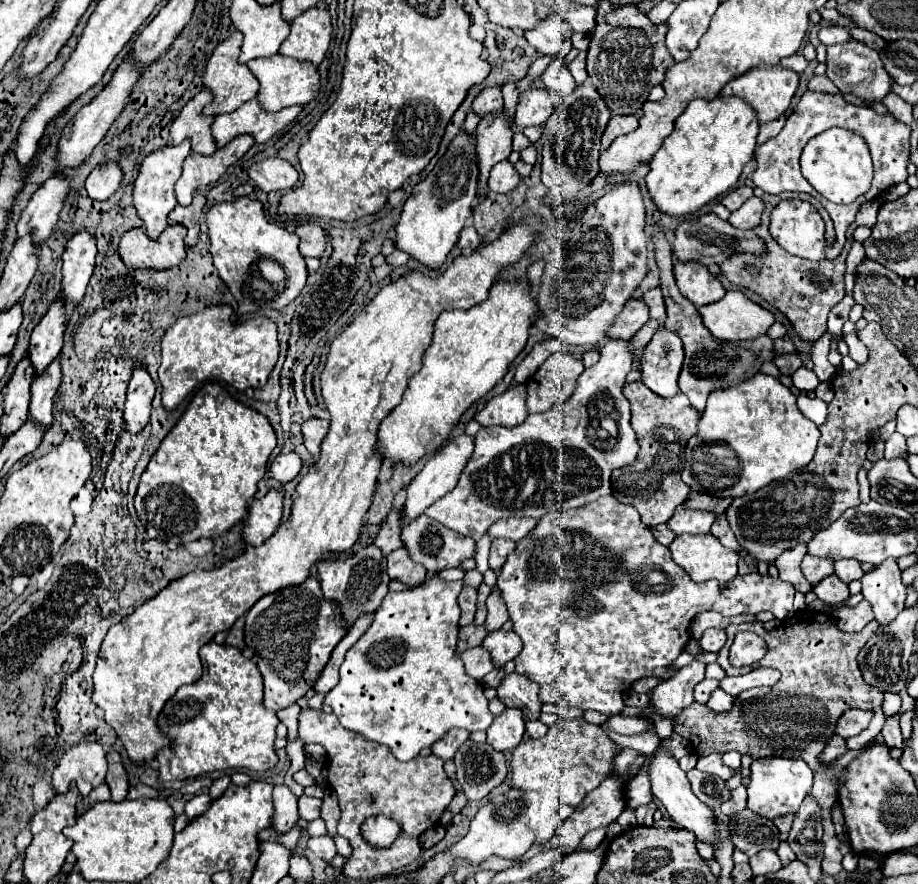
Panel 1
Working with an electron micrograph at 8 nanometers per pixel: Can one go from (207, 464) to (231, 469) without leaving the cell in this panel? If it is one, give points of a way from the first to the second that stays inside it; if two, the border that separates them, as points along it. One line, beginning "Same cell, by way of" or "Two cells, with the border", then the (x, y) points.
Same cell, by way of (221, 460)

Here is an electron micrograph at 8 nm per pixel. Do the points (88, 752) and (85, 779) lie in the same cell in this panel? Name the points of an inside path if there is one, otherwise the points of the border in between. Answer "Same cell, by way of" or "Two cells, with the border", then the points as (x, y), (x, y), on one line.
Same cell, by way of (86, 766)

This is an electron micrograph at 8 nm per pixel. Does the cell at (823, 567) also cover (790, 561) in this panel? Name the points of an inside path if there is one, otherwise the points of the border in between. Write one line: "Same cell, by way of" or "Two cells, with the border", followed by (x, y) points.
Two cells, with the border (807, 554), (803, 558), (801, 568), (802, 573), (804, 573), (804, 575), (806, 576), (806, 579), (809, 581), (809, 584), (812, 584), (813, 586)

